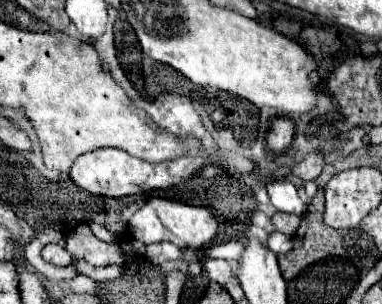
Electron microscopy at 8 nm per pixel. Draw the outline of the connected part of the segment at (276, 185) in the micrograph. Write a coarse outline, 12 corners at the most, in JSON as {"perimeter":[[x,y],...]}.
{"perimeter":[[290,180],[266,184],[276,210],[304,214],[298,188]]}

